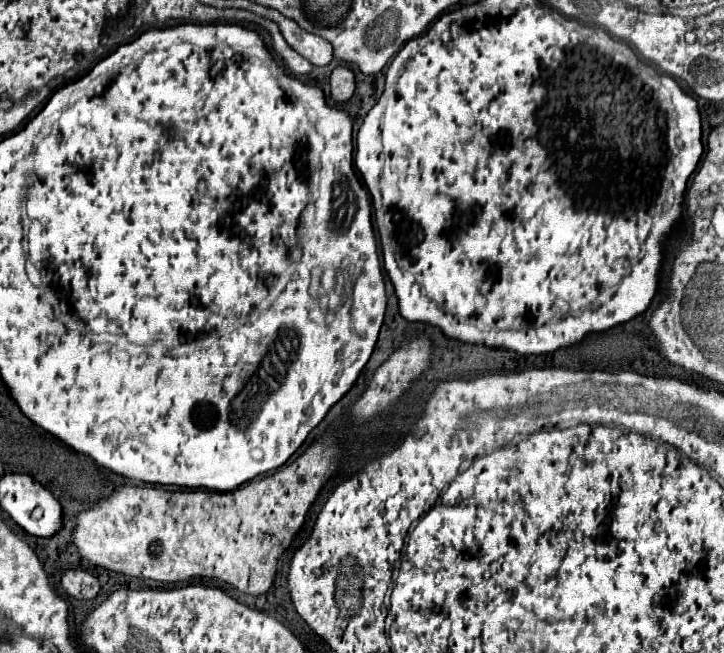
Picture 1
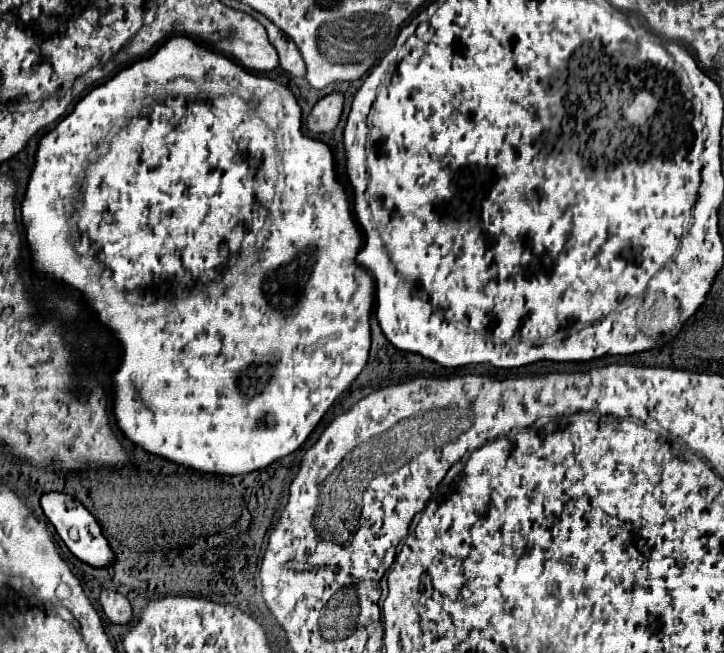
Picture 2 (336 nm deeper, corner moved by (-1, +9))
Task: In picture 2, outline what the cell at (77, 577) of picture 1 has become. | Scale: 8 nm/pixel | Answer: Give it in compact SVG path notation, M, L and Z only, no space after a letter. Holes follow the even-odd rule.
M104 589L100 593L100 605L112 623L128 623L132 619L132 607L128 599L116 591Z

